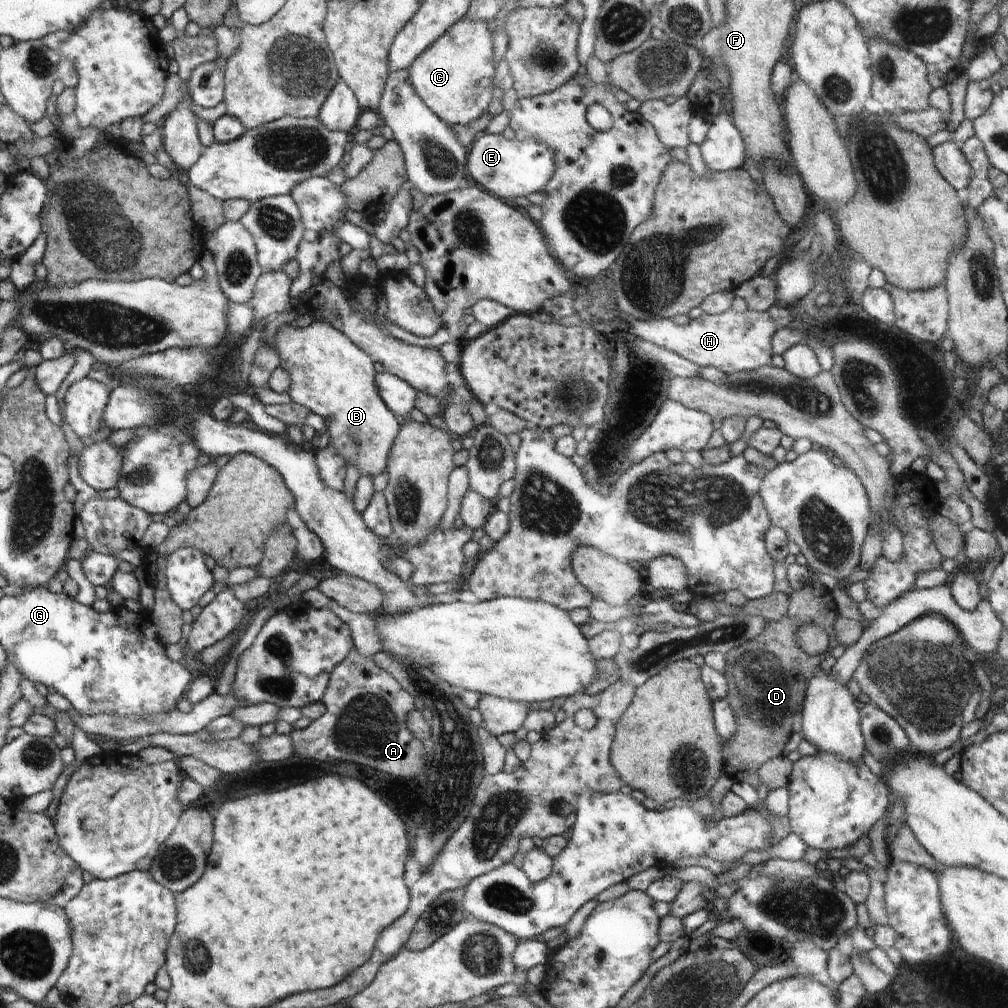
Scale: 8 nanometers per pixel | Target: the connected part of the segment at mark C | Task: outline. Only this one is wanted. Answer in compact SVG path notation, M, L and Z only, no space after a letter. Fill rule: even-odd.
M465 17L454 24L431 45L408 69L408 82L422 102L450 125L476 122L492 100L494 92L493 36L486 22L475 22Z

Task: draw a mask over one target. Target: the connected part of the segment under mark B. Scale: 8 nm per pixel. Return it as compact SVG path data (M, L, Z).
M324 320L306 328L282 328L275 344L280 352L279 366L290 372L290 398L314 414L330 414L326 418L330 420L330 444L344 464L353 464L360 476L370 474L375 478L384 472L402 427L376 390L374 362L346 334Z

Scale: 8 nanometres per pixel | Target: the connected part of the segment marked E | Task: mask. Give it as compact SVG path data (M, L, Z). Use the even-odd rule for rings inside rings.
M484 132L468 148L467 170L476 183L480 184L480 187L486 188L488 192L498 196L500 200L523 205L529 195L540 192L544 188L544 184L548 184L552 180L556 170L556 152L554 147L550 148L538 140L536 142L534 140L518 140L518 136L506 138L502 134Z

